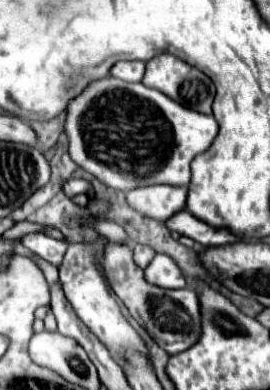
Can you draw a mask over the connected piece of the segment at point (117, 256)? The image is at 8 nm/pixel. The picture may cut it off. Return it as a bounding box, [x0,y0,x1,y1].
[104,243,200,355]

